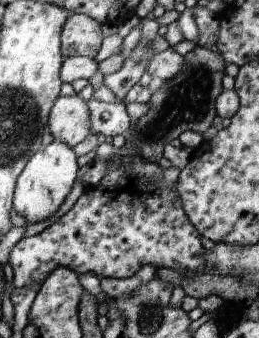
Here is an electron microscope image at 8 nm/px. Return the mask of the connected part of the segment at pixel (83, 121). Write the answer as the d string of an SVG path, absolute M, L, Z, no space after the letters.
M77 95L65 96L54 102L49 113L49 130L54 140L73 148L84 141L91 126L88 104Z

